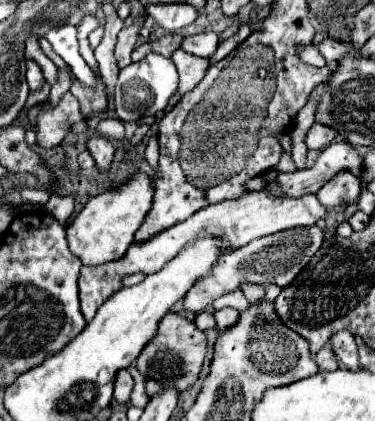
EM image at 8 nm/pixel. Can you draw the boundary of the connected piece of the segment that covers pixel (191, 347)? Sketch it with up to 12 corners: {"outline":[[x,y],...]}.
{"outline":[[168,312],[134,366],[182,392],[196,382],[204,332]]}

